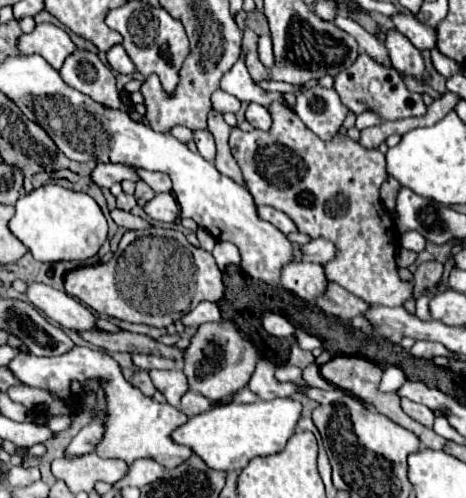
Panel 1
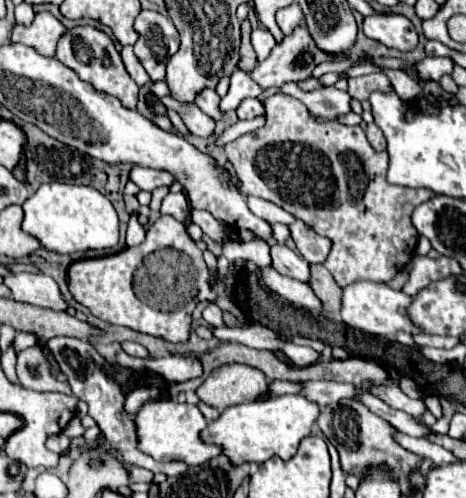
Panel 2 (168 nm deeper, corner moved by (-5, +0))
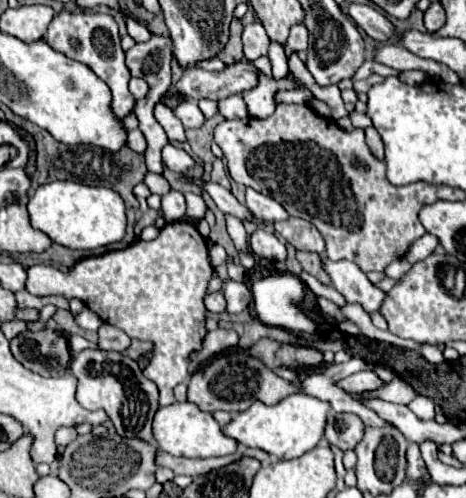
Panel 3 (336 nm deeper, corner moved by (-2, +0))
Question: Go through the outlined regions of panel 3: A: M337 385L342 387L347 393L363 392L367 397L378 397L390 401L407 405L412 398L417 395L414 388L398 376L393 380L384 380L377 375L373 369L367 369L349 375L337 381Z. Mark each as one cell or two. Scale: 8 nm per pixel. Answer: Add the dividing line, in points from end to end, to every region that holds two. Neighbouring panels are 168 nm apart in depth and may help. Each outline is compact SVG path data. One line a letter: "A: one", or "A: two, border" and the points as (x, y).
A: two, border (390, 381), (381, 389), (364, 393)

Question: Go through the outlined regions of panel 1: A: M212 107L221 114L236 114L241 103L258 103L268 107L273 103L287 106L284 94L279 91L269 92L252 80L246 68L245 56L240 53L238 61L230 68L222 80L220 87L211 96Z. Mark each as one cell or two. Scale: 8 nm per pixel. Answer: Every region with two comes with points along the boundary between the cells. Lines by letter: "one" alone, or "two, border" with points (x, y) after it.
A: two, border (218, 88), (230, 92), (241, 102)

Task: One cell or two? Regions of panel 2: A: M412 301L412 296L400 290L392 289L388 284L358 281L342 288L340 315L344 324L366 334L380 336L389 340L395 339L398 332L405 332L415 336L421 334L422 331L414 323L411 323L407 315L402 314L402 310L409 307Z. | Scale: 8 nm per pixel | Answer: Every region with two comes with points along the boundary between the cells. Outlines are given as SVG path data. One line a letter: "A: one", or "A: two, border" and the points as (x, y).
A: one

